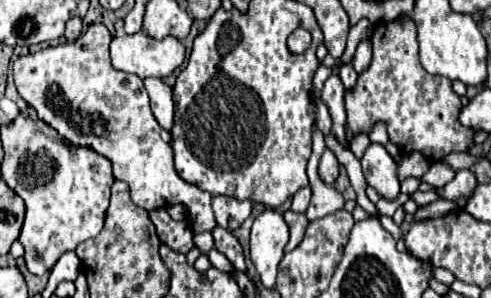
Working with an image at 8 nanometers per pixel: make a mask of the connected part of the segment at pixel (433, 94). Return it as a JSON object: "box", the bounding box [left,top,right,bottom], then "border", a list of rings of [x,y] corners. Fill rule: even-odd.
{"box":[346,19,472,163],"border":[[[406,19],[404,23],[380,23],[374,27],[372,63],[358,75],[356,89],[346,93],[346,127],[350,137],[356,131],[368,133],[376,121],[384,121],[390,141],[396,143],[402,153],[420,151],[430,163],[436,163],[444,155],[468,151],[472,145],[472,131],[458,123],[460,107],[460,97],[454,93],[450,79],[430,75],[422,67],[412,19]]]}

